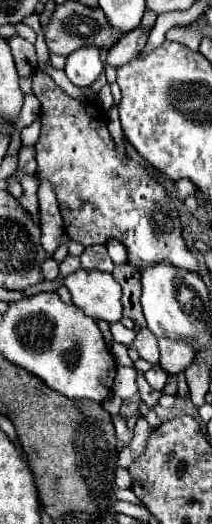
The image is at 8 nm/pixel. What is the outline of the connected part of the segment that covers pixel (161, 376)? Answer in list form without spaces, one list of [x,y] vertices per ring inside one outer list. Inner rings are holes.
[[[160,367],[150,369],[145,373],[147,382],[156,390],[162,390],[167,380],[167,373]]]

